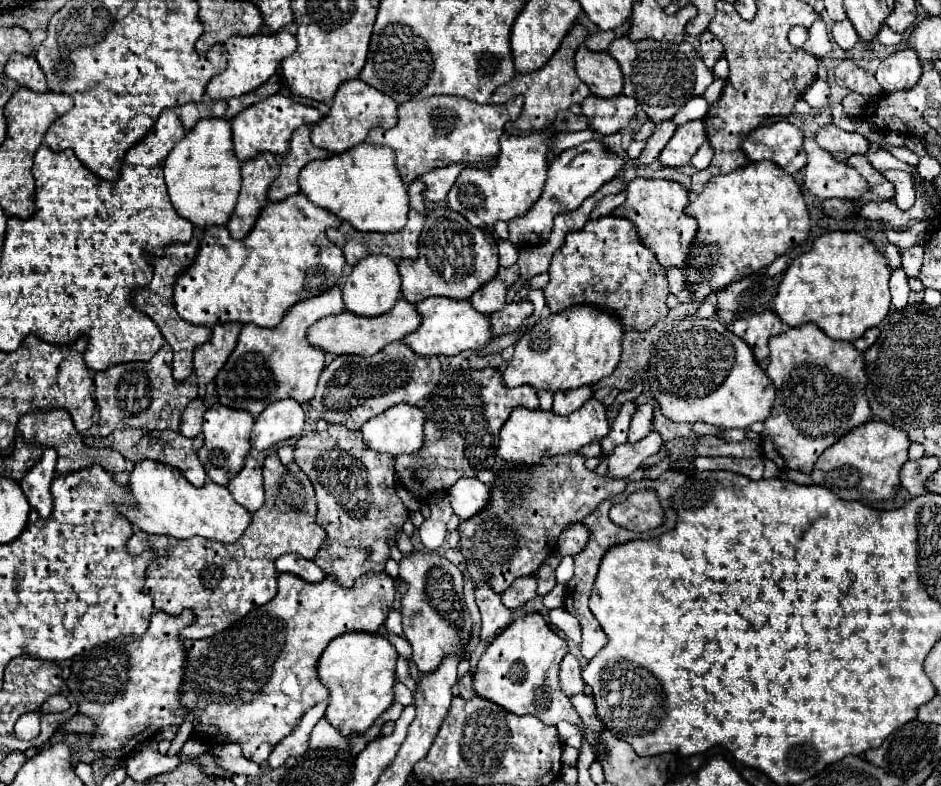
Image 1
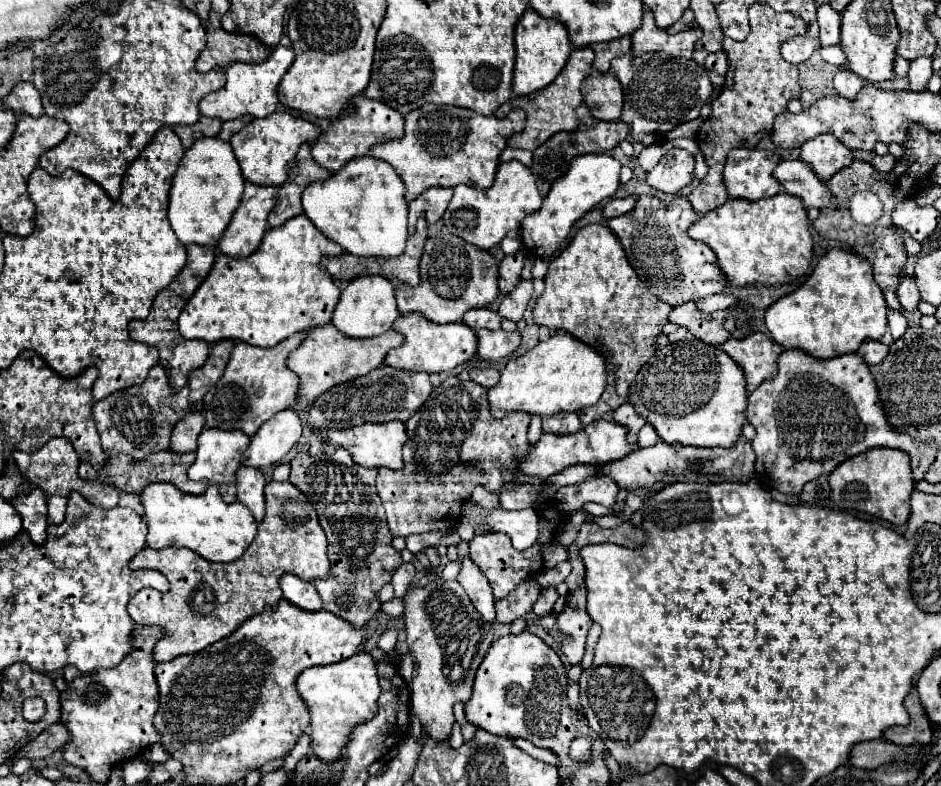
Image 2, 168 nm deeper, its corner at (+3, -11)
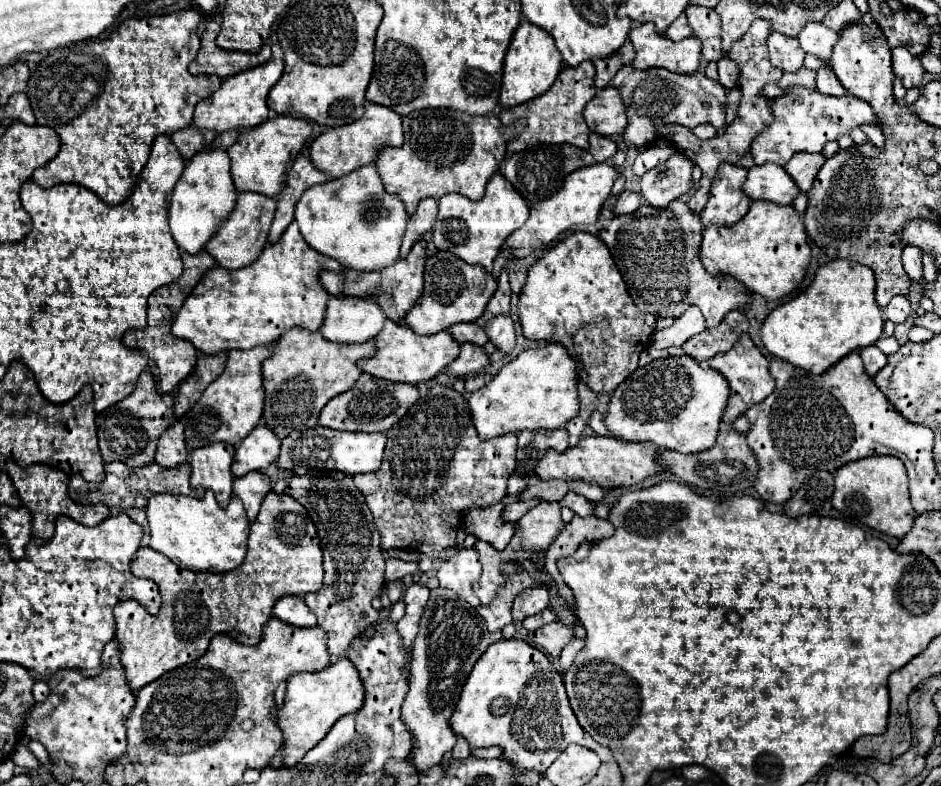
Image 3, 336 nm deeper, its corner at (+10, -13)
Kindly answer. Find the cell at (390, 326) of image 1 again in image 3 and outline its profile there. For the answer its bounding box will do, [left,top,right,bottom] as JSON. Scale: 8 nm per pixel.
[261,329,373,437]

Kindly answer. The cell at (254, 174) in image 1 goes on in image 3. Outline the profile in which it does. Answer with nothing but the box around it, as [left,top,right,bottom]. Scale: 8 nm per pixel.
[205,193,277,269]

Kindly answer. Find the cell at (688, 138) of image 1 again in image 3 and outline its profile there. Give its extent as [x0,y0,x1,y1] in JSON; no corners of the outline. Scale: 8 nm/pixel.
[641,153,693,207]

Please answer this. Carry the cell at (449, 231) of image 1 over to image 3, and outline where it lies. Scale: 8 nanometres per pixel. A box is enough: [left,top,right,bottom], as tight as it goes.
[405,251,497,335]

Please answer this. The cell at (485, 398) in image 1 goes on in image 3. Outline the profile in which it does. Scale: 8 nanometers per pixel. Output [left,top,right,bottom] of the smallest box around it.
[353,385,517,557]

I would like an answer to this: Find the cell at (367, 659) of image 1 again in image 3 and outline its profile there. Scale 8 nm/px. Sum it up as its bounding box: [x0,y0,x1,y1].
[277,657,363,765]

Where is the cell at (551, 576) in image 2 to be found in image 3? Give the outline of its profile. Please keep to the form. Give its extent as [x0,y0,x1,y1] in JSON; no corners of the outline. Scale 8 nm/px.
[511,587,549,621]

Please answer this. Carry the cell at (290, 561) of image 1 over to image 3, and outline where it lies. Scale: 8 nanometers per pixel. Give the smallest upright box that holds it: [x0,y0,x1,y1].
[273,595,317,627]

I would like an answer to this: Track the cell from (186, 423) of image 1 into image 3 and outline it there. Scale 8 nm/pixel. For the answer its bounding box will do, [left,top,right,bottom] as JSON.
[155,421,189,469]

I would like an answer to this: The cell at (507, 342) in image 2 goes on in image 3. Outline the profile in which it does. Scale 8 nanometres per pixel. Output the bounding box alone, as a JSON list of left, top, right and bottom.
[447,343,489,377]

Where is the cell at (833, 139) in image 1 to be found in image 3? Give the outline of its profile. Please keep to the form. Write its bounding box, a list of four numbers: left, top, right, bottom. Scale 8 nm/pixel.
[785,153,825,191]

